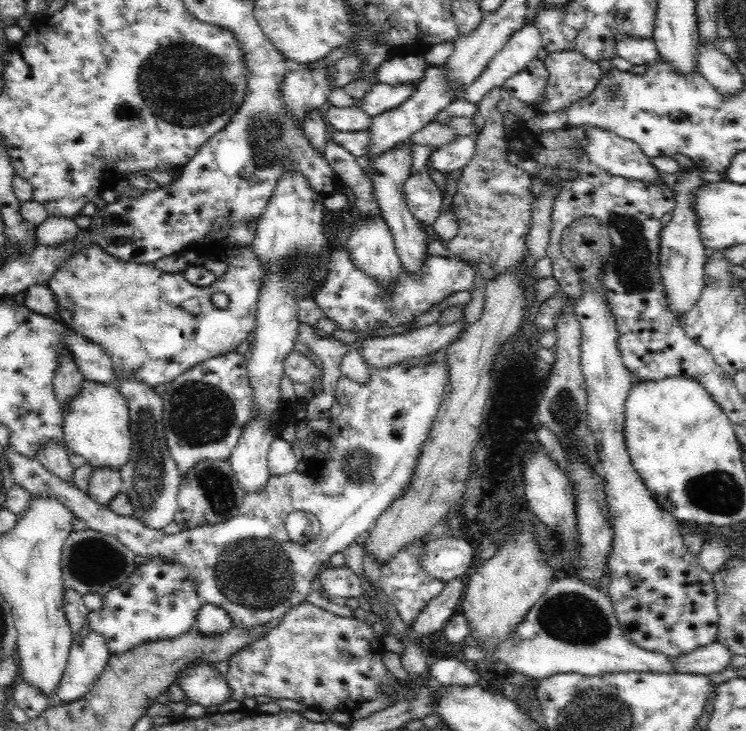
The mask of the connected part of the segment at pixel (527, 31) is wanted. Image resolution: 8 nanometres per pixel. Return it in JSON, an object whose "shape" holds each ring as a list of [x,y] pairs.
{"shape":[[[534,24],[516,28],[502,44],[502,48],[488,61],[482,74],[465,88],[464,98],[468,102],[480,103],[480,98],[494,86],[503,86],[504,80],[524,70],[538,50],[543,47],[540,33]]]}

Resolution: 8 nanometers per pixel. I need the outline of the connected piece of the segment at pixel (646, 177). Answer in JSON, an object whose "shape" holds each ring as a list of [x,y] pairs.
{"shape":[[[584,125],[584,151],[600,170],[612,176],[644,182],[663,182],[655,167],[635,142],[606,128]]]}

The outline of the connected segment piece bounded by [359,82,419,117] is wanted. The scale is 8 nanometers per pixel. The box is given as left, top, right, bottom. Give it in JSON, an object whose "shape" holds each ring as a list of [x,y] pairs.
{"shape":[[[410,82],[410,84],[386,84],[376,83],[370,89],[370,92],[361,99],[362,106],[359,108],[368,115],[374,117],[386,110],[398,107],[406,99],[409,99],[417,89],[419,82]]]}

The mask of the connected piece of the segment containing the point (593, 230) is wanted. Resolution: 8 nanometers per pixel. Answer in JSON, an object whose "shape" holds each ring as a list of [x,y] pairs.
{"shape":[[[594,217],[572,223],[561,236],[561,251],[583,277],[583,294],[572,312],[582,327],[581,368],[585,379],[588,427],[594,436],[605,479],[614,538],[607,568],[610,598],[618,624],[632,644],[669,657],[682,656],[716,641],[717,594],[712,575],[686,551],[679,520],[660,508],[629,458],[624,437],[625,400],[634,386],[617,348],[617,328],[600,286],[600,268],[612,252],[606,226]]]}

